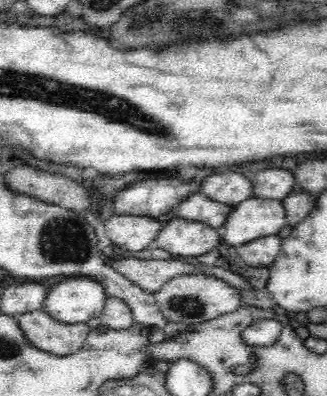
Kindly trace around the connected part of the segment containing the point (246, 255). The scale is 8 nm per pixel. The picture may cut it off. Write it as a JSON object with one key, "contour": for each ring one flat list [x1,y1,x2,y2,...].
{"contour":[[279,235,264,236,236,247,241,260,251,267,269,267,281,250]]}

